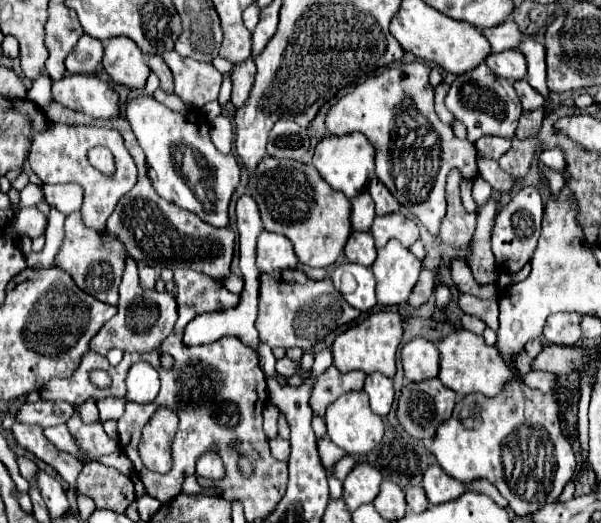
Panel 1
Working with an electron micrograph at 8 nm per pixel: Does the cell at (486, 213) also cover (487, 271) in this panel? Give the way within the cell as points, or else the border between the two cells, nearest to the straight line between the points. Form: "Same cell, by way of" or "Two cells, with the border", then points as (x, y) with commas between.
Same cell, by way of (482, 242)

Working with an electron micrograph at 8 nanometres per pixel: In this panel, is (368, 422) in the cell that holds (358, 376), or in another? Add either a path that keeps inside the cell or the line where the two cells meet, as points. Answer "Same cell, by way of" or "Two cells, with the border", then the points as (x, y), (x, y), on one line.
Two cells, with the border (324, 416), (327, 407), (331, 403), (333, 403), (333, 401), (336, 401), (339, 397), (341, 397), (341, 395), (344, 395), (349, 391), (363, 390)

